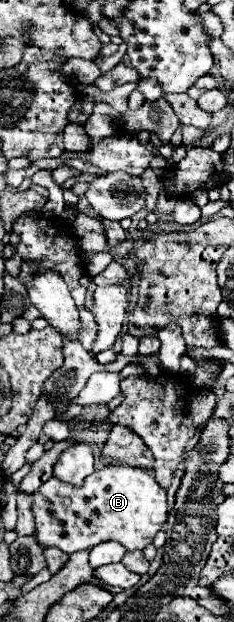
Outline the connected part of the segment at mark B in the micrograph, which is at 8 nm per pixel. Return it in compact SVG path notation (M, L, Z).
M107 465L91 473L85 483L77 489L55 477L47 479L39 491L33 493L33 513L35 513L35 535L45 547L59 547L65 553L75 553L81 549L91 549L103 541L119 541L127 551L145 549L157 531L163 529L167 521L167 491L155 481L153 473L143 469L133 469L129 465Z

